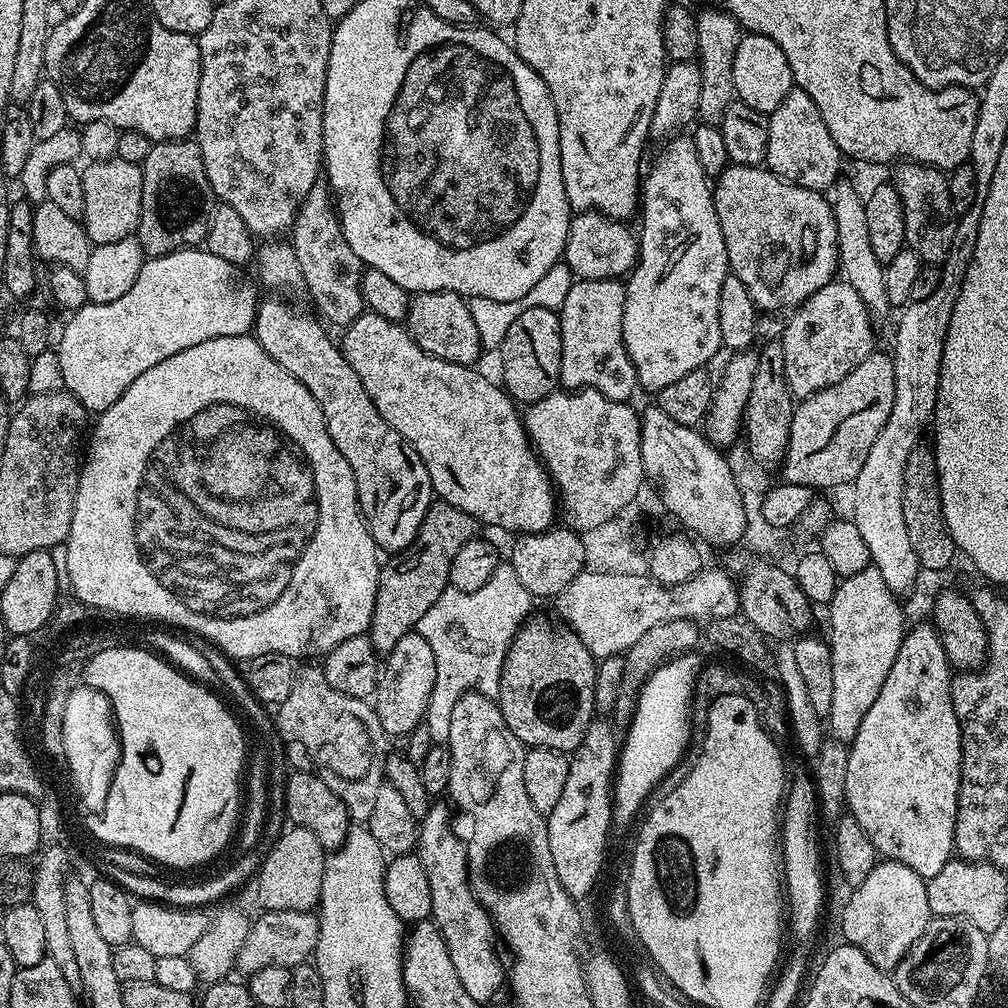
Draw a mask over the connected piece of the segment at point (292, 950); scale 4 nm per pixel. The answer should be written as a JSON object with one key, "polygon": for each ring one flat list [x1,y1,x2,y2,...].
{"polygon":[[298,910,261,911,257,920,251,921,242,948,238,950,235,971,251,974,266,970,266,966,297,968,315,953,320,921,315,911,299,912]]}

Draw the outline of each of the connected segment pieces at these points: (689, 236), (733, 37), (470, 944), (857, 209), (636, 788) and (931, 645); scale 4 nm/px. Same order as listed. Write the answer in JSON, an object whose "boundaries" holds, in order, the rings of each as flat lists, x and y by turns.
{"boundaries":[[[681,134,663,145,664,153,656,160,656,165,652,169,647,169,646,177,642,182,642,216,644,212,644,221,638,228,638,255,636,266,632,269,626,280,624,293,626,302,622,310,622,338,626,346,626,354,630,354,630,362,634,362,636,371,636,383,641,389,644,388,652,394,658,394,670,382,678,382,690,370,698,370,705,366,711,365,711,360,719,352,722,352,722,326,718,326,720,311,718,302,722,298,722,282,729,276,728,255,726,254,726,242,722,238,722,226,718,226,718,214,714,210,712,201,713,185,710,183,710,177,704,173,701,164,698,162,698,154,694,154,694,142,687,135]],[[713,6,705,12,696,12,698,26,698,63,702,74,702,90,698,94,698,116,703,123,719,125,726,114,726,106,736,99,734,90,734,54,738,50,738,42,742,29,730,12]],[[444,802,433,803,418,824,418,855,426,870,426,878,430,878,430,898,432,899,430,919,440,931,440,937,446,942,446,950,450,954,454,974,458,974,458,982,462,982,466,994,470,994,474,1002,484,1006,487,1005,487,1000,492,1000,499,994,500,987,502,989,505,987,506,968,505,965,502,966,496,961,496,944,498,948,496,925,492,923,492,917,488,915,488,911,478,902,468,881,468,855,463,842,452,831,450,812,448,816,449,805,440,803]],[[845,178,837,179,834,191,830,196,832,213,838,226,838,246,840,247,839,275,844,283,854,286,858,294,862,294,862,302,866,302,868,311,873,317,880,318,884,311,890,308,886,298,886,278,884,265,874,258,874,250,870,247,870,234,866,231,866,210,862,196,856,193,856,188]],[[688,654,680,663,669,660,668,663,656,669,645,682,636,701,636,713,632,724,626,729,622,747,618,752,618,767,614,773,614,803,612,806,613,817,632,816,644,804,644,799,652,792,652,787,679,762,684,756,684,751,689,751,689,711,693,703,693,688,699,678,701,668,700,656]],[[931,623,907,629,898,658,874,706,866,710,858,734,850,742,846,762,846,808,866,830,870,842,885,860,897,860,915,874,927,878,938,874,953,859,956,839,956,806,960,793,960,727,952,709,952,677,940,633]]]}

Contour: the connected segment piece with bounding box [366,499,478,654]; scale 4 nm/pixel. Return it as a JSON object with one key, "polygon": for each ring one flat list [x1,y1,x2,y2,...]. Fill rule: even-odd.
{"polygon":[[437,499,426,510,422,526,408,548,383,561,378,578,378,594,374,598,374,614,367,630,367,638,377,654,387,654,398,646,404,635,415,629,416,623,438,602,440,595,449,588,448,575,454,554,466,542,477,539,478,521,466,510,450,506]]}

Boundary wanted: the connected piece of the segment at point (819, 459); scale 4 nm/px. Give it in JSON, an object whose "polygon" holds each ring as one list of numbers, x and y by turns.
{"polygon":[[873,350,865,360,858,362,858,366,854,366,854,370,850,370,850,374,846,374,846,378,842,378,842,382,826,390,818,390,813,396,805,396,795,405,789,446,782,463,783,483,813,490,851,485,858,470,862,470,862,462,866,462,866,454,870,454,870,446,874,446,874,438,882,434,882,426,886,426,890,410,894,410,894,362,889,353]]}

